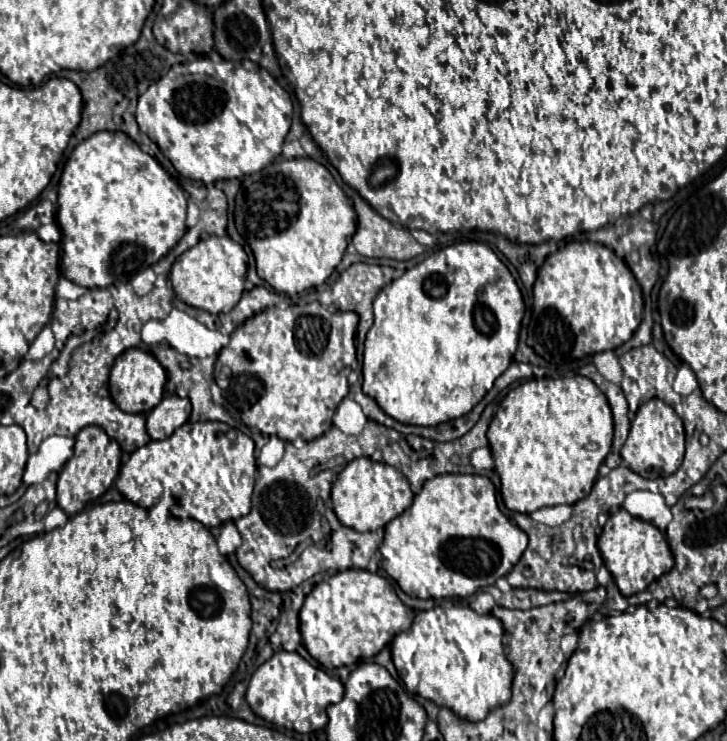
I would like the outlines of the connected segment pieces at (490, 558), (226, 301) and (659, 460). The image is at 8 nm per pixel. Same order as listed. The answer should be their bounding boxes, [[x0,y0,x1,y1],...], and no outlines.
[[379,473,525,599],[169,235,247,313],[621,399,685,479]]

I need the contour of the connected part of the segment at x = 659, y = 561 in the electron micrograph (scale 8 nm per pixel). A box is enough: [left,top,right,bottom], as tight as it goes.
[597,509,673,597]

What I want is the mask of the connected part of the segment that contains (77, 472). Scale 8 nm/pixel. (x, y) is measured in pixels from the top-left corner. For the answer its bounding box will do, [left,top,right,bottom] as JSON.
[57,427,121,515]

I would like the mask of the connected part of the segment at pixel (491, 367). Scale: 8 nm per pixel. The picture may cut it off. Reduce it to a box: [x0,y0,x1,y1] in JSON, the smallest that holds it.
[362,241,525,427]

